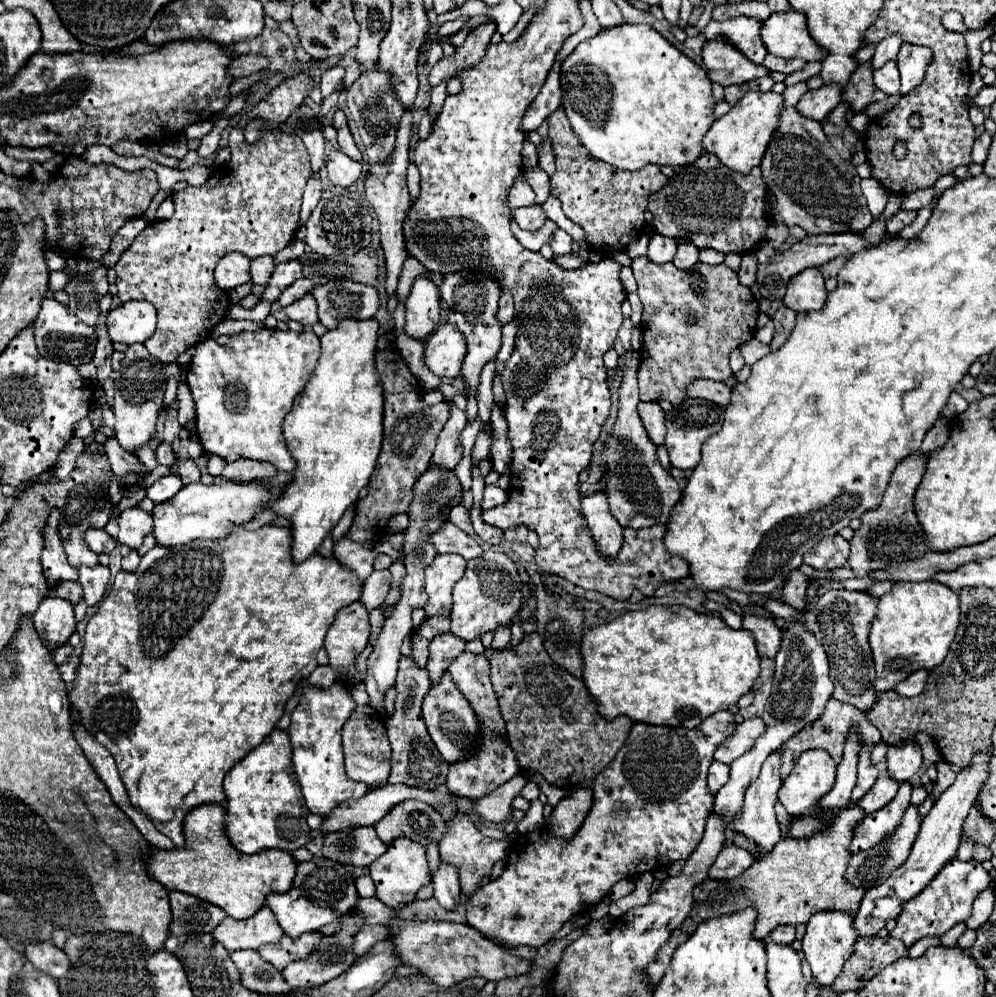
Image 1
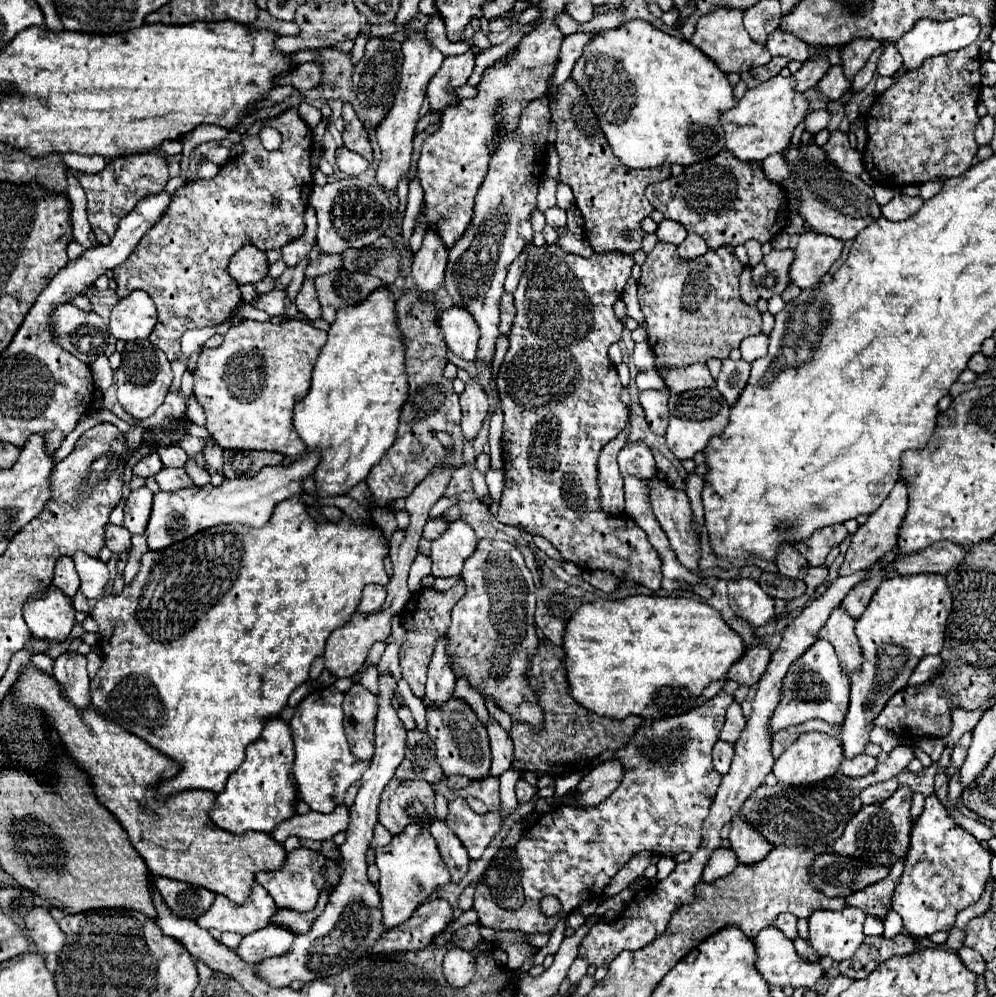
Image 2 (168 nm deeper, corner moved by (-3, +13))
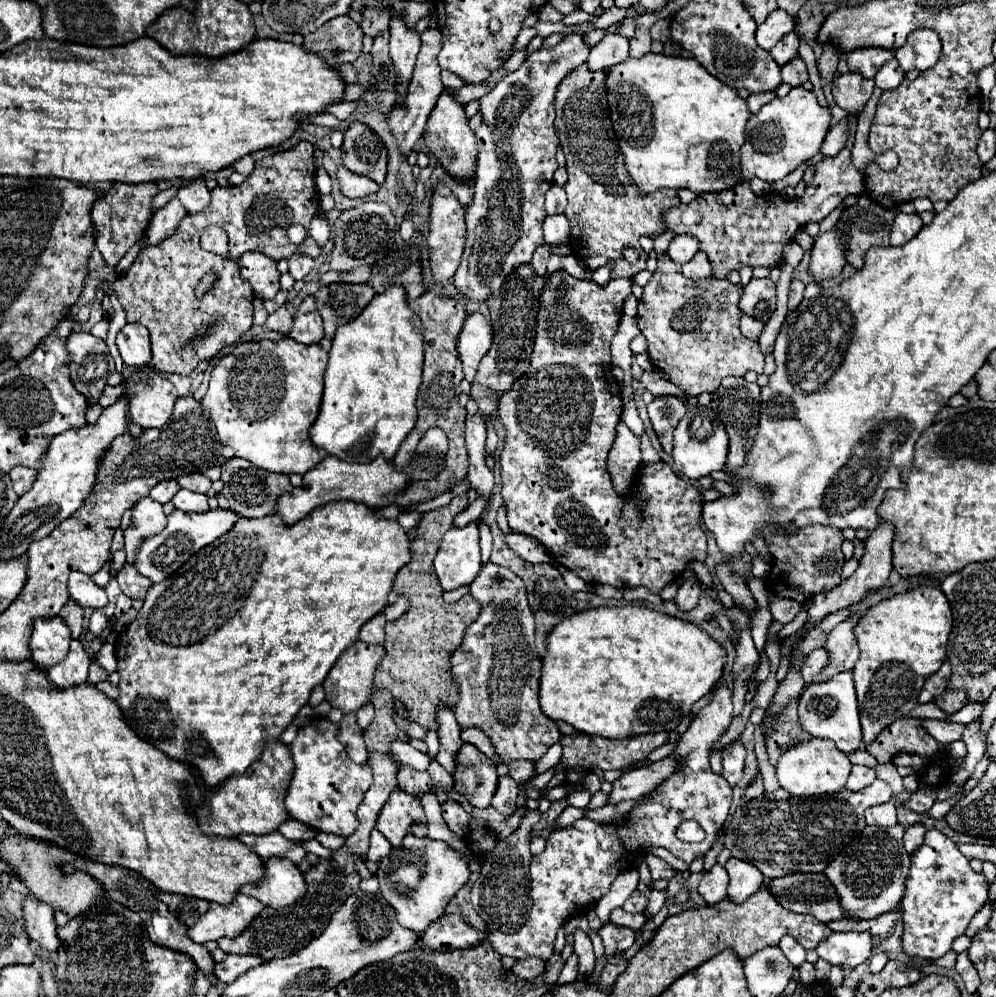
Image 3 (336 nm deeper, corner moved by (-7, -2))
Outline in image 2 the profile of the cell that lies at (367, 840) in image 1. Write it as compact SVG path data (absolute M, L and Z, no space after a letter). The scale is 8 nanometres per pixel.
M375 824L375 832L373 832L373 840L371 846L379 848L379 846L387 846L387 842L391 842L391 834L383 824Z

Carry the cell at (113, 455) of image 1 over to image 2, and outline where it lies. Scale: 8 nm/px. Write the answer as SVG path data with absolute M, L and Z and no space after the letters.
M153 452L151 456L145 456L143 460L139 460L139 462L135 464L133 474L141 476L141 478L151 478L151 476L155 476L161 468L163 468L163 462L161 462L159 456Z

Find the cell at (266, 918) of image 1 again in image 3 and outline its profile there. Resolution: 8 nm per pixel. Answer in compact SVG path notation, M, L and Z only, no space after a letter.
M239 893L229 907L211 903L209 911L201 915L193 927L189 927L189 937L195 943L207 943L221 937L241 935L247 929L247 923L251 923L251 919L255 919L263 907L265 905L261 901L243 893Z

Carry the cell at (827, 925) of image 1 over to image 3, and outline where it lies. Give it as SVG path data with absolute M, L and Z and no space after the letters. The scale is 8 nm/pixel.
M847 931L847 933L831 933L819 947L815 949L821 959L831 965L839 965L843 969L855 969L871 957L873 939L867 931Z

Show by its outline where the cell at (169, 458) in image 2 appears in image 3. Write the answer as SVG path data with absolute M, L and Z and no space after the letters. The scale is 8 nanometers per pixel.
M187 473L187 475L179 475L179 479L175 479L179 483L179 487L195 491L195 493L207 493L211 489L211 479L207 479L203 473Z

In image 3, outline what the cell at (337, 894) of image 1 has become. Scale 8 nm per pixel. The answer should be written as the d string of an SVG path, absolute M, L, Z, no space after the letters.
M269 859L265 877L255 885L243 885L241 893L259 899L261 903L283 909L305 895L303 871L289 859Z

